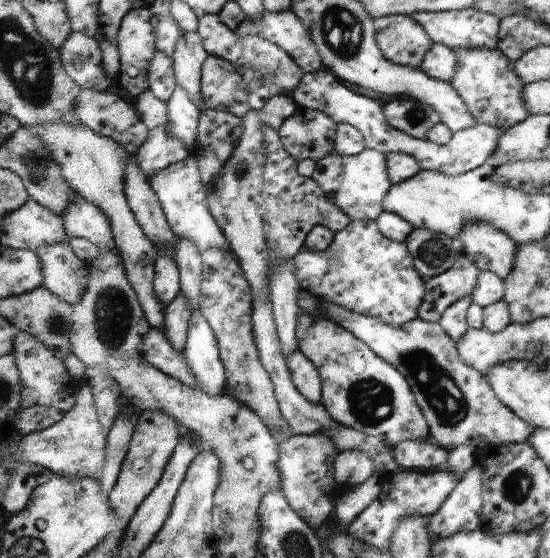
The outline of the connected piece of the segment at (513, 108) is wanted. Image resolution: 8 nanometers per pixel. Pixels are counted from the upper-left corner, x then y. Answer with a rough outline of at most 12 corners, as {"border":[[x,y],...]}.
{"border":[[497,47],[456,48],[452,87],[478,124],[529,117]]}

